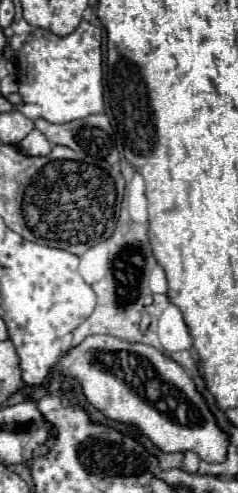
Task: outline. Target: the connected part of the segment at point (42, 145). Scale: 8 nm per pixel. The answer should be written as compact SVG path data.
M33 129L21 143L19 143L19 151L25 155L47 155L51 151L51 143L45 139L43 133L39 133L37 129Z

